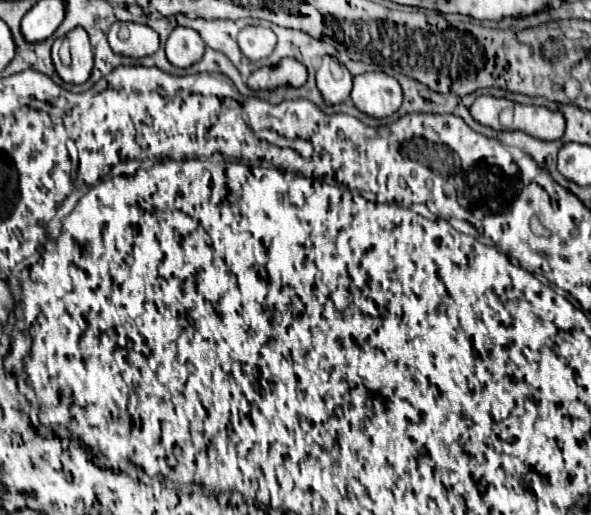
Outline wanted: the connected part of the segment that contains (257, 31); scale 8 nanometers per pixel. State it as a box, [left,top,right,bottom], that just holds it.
[239,25,277,61]

